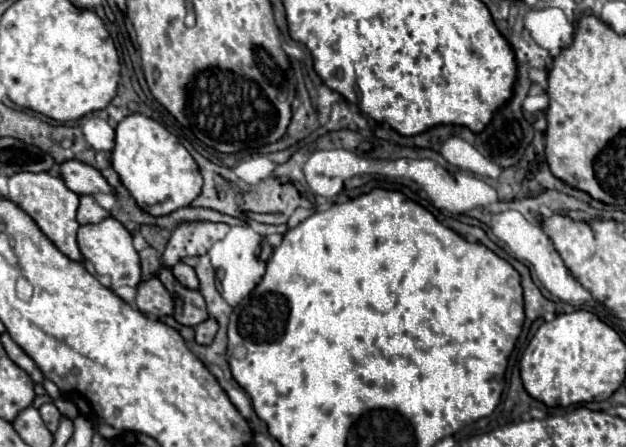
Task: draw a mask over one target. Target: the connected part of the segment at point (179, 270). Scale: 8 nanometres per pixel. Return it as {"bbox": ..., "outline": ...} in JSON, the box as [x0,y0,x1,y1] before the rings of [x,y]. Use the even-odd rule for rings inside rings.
{"bbox":[172,263,198,289],"outline":[[[178,263],[172,267],[172,273],[176,277],[176,281],[186,287],[186,289],[198,289],[198,279],[196,279],[196,273],[192,267],[188,267],[186,263]]]}

